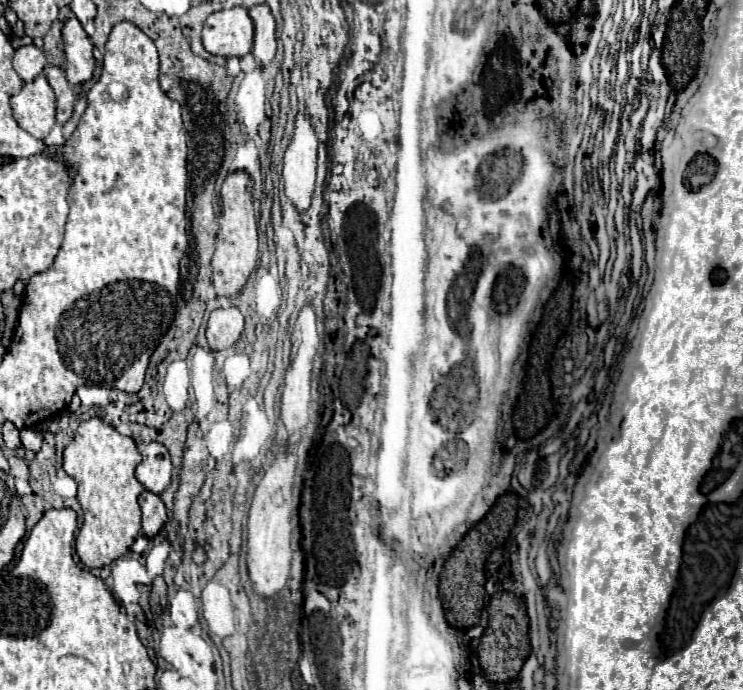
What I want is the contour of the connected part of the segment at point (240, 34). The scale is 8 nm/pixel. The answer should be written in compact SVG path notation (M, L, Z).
M245 8L213 12L203 26L203 46L213 56L243 58L253 48L253 22Z

